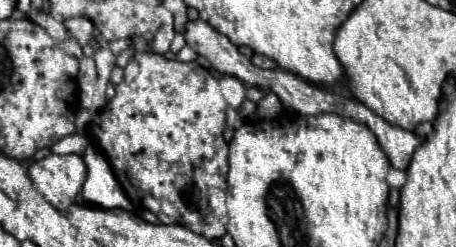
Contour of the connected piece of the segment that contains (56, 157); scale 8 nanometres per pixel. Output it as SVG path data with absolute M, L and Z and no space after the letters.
M48 154L30 164L30 180L58 210L68 210L86 180L86 164L76 154Z

